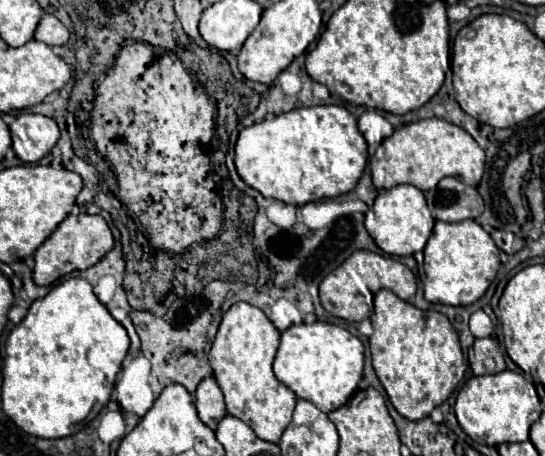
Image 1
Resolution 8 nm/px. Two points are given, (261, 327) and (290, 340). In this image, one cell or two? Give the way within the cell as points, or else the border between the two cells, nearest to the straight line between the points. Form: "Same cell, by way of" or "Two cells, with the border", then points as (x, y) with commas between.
Two cells, with the border (281, 333), (278, 351), (273, 363), (273, 371), (276, 378), (296, 394), (297, 399)

